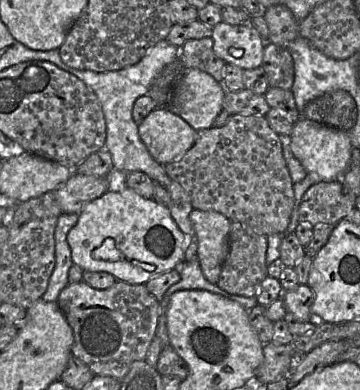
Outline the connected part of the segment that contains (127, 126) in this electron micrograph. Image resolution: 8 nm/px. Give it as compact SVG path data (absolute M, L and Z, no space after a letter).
M163 39L151 47L138 63L120 70L96 75L91 70L78 70L69 67L69 73L83 81L95 93L100 102L106 123L104 147L111 155L114 170L125 173L141 171L147 174L153 182L158 182L163 187L168 187L171 180L165 173L164 165L157 163L151 157L140 139L138 124L133 119L132 109L137 98L148 94L153 80L163 68L178 60L180 50L180 47Z

